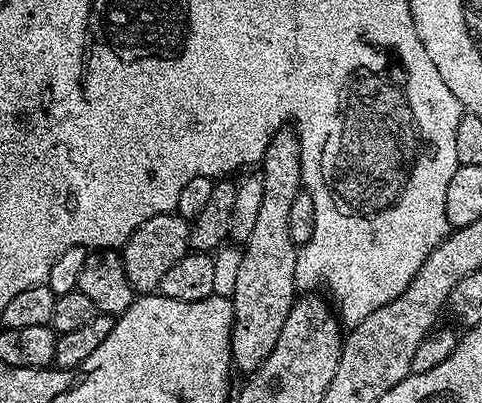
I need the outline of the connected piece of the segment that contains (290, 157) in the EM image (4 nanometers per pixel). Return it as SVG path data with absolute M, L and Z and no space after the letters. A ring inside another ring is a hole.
M282 129L271 137L265 155L259 164L259 173L263 177L263 202L259 208L259 218L255 221L251 237L245 244L241 260L237 263L237 272L233 275L233 366L239 372L252 373L267 361L279 333L283 330L283 321L291 313L298 294L295 285L295 265L297 264L298 244L291 241L291 228L287 213L295 197L303 190L301 177L301 143L296 130Z

